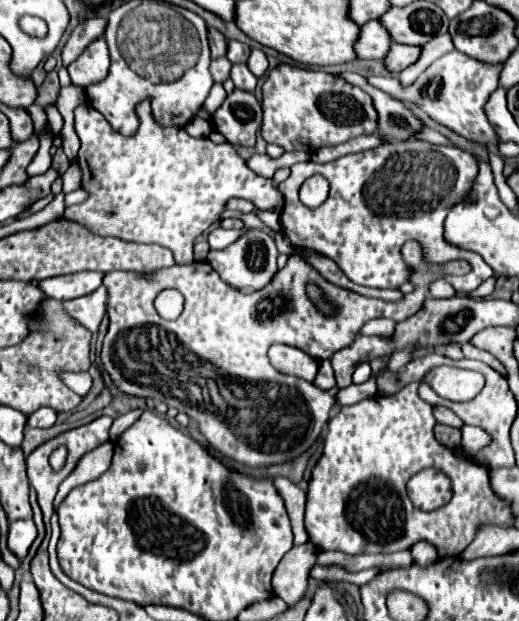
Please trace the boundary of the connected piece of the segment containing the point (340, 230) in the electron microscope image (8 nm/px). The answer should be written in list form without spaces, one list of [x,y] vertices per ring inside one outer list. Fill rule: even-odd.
[[[405,140],[405,142],[391,142],[391,144],[385,142],[373,150],[347,154],[327,164],[301,162],[291,166],[291,176],[279,184],[279,190],[285,196],[281,224],[285,226],[285,236],[289,236],[295,248],[299,250],[311,248],[331,258],[345,272],[345,276],[355,284],[373,286],[373,288],[397,288],[405,284],[409,280],[409,266],[401,260],[401,248],[407,240],[415,240],[419,242],[425,254],[423,258],[431,264],[467,260],[471,264],[471,286],[473,286],[491,278],[493,274],[491,268],[475,252],[445,244],[441,232],[443,232],[443,220],[449,208],[459,200],[467,198],[475,176],[477,176],[477,160],[469,152],[463,152],[455,146],[437,146],[421,140]],[[313,174],[321,174],[323,178],[329,180],[329,186],[331,186],[327,200],[319,208],[307,208],[299,200],[301,184]]]

